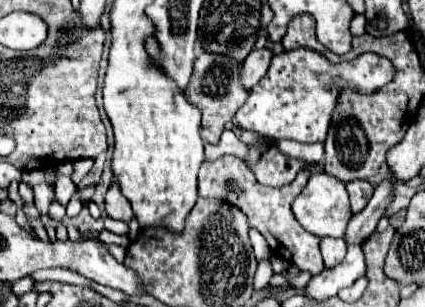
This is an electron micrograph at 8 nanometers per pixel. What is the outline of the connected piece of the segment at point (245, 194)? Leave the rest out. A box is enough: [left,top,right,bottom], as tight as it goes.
[199,156,325,276]

